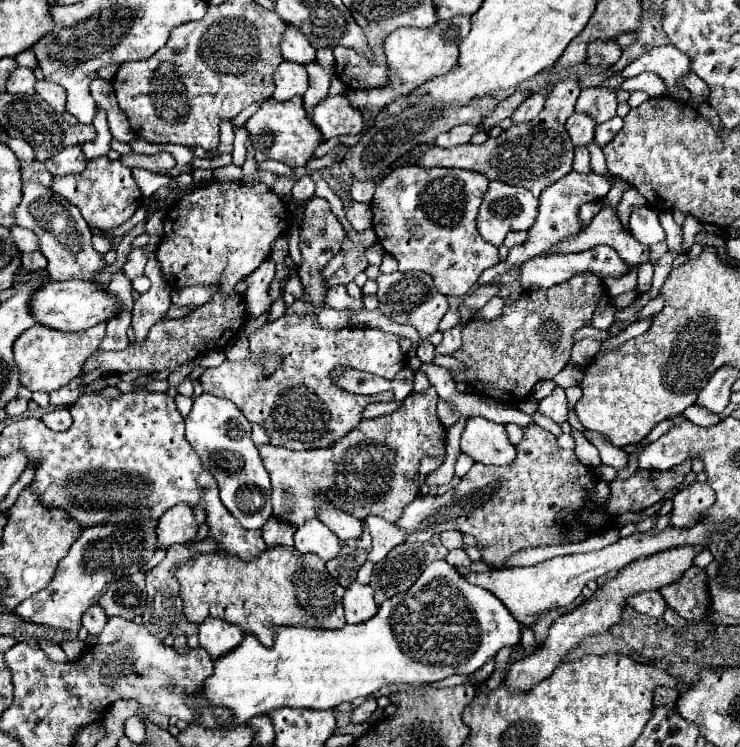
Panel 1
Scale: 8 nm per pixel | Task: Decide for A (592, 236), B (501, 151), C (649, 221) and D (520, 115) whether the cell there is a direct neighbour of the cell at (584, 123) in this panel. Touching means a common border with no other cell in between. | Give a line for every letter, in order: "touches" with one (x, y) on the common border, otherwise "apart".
A: apart
B: touches (567, 130)
C: apart
D: apart

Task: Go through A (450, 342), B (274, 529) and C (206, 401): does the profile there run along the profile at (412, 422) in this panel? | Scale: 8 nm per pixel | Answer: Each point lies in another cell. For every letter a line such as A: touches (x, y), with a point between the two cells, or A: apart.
A: apart
B: touches (284, 521)
C: touches (268, 476)

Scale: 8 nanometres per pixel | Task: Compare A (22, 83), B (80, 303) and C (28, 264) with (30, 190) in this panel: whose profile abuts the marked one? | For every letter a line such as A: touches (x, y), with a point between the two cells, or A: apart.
A: apart
B: touches (74, 278)
C: touches (45, 259)

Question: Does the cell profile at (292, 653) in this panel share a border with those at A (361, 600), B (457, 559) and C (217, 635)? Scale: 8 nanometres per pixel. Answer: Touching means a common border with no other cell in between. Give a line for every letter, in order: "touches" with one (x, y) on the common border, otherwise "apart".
A: touches (365, 620)
B: touches (450, 563)
C: touches (231, 648)

